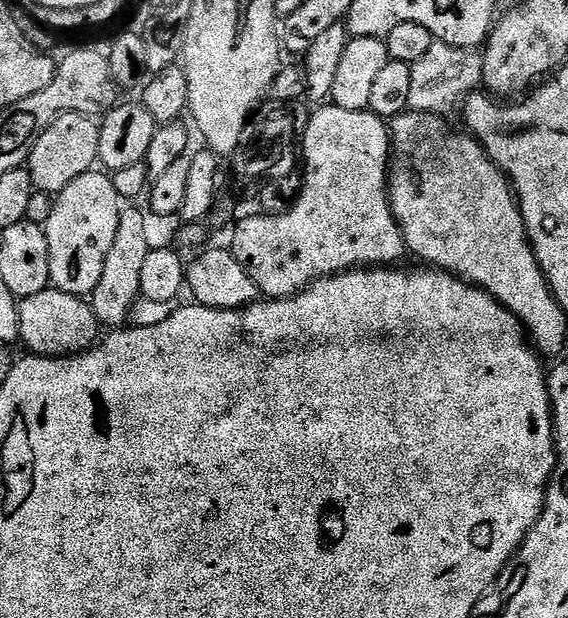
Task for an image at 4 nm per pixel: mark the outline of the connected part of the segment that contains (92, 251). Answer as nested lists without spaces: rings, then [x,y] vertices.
[[[98,168],[88,171],[84,176],[76,176],[68,188],[57,194],[52,214],[48,216],[44,227],[48,240],[50,286],[53,289],[79,296],[93,295],[104,273],[108,248],[112,248],[112,240],[116,240],[116,228],[121,215],[114,179]]]

